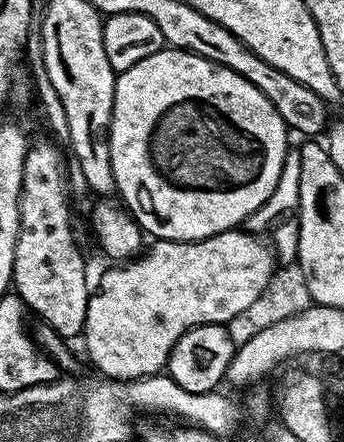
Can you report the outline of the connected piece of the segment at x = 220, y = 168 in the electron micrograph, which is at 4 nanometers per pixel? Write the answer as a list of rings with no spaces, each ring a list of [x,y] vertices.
[[[175,48],[159,50],[154,52],[154,56],[146,56],[146,60],[138,60],[138,64],[134,64],[134,68],[119,71],[116,75],[112,131],[108,133],[110,160],[116,189],[119,197],[124,197],[123,205],[140,225],[141,231],[147,232],[149,235],[152,233],[153,239],[170,242],[197,242],[247,223],[252,213],[276,190],[284,158],[290,149],[288,136],[290,136],[290,130],[285,125],[282,116],[275,110],[272,101],[256,85],[243,78],[238,71],[219,66],[208,58],[192,54],[189,50]]]

